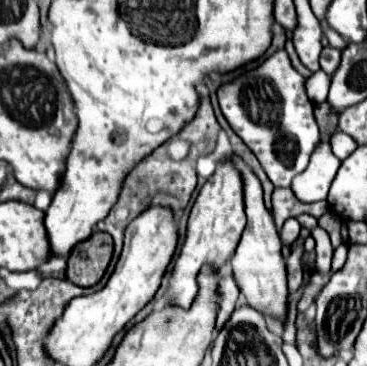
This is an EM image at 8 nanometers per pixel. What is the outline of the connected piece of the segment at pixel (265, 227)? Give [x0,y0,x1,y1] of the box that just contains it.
[227,154,287,316]

